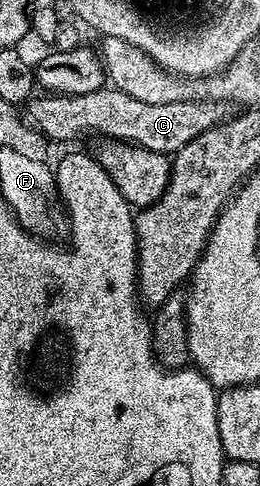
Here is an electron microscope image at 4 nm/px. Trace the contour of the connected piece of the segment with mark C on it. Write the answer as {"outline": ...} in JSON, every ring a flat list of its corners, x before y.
{"outline":[[102,87,74,97,37,95,24,106,23,113,28,124,50,142,73,141,88,133,98,133,101,139,127,141,131,145,172,155,187,147,195,135,203,135,203,131,226,120,231,113,229,109,224,101,190,99,175,103,139,103,139,99,131,99,131,95,121,89]]}

